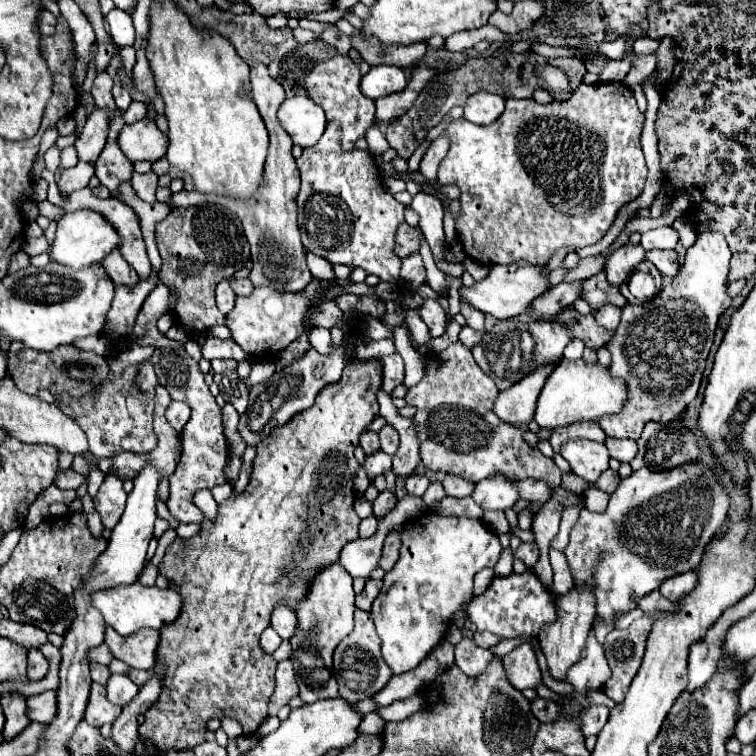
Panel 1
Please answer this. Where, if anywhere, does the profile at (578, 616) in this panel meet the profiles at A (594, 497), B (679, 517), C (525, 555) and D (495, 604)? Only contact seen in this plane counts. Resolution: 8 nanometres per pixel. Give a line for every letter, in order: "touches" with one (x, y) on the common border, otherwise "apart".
A: apart
B: touches (592, 594)
C: apart
D: touches (553, 620)

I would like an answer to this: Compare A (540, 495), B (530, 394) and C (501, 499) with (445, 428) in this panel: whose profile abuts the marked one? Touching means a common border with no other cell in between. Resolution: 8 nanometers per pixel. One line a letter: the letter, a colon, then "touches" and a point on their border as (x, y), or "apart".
A: touches (536, 479)
B: touches (500, 418)
C: touches (494, 475)

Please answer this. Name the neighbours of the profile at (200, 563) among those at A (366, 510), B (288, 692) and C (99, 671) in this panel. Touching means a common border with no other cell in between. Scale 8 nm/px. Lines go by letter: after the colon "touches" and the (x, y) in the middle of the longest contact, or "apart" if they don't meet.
A: touches (354, 509)
B: touches (274, 689)
C: apart

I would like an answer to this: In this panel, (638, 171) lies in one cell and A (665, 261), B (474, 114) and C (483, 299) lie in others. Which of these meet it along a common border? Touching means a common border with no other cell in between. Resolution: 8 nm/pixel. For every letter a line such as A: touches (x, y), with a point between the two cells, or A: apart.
A: apart
B: touches (486, 124)
C: touches (516, 261)

